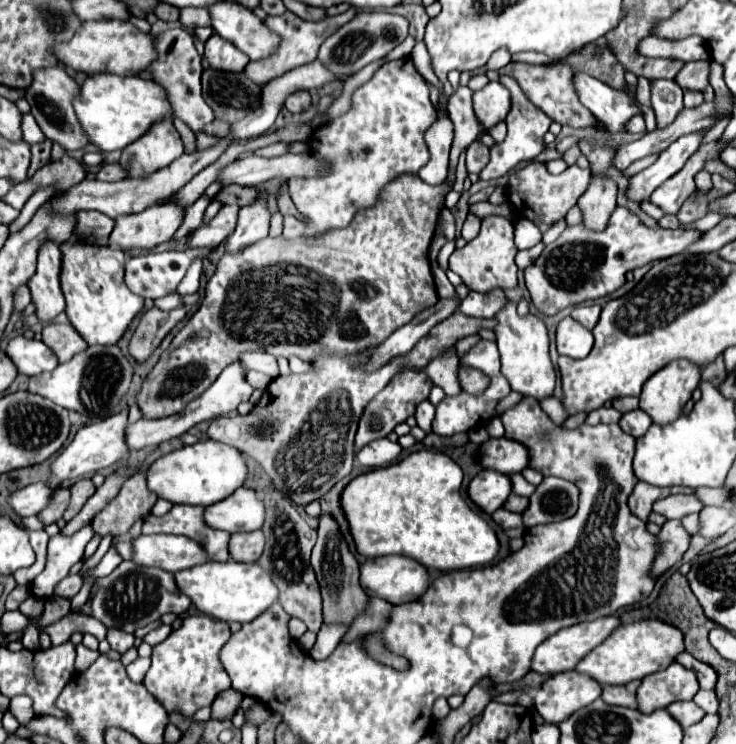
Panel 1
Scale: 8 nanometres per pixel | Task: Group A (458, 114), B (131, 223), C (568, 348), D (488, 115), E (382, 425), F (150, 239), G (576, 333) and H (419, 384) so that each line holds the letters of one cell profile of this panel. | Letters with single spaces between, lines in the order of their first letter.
A
B F
C G
D
E H

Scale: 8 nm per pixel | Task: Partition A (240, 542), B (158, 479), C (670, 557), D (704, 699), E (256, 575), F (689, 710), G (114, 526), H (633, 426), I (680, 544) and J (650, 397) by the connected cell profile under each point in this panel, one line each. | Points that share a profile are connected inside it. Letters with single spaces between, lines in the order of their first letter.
A
B
C I
D
E
F
G
H
J

